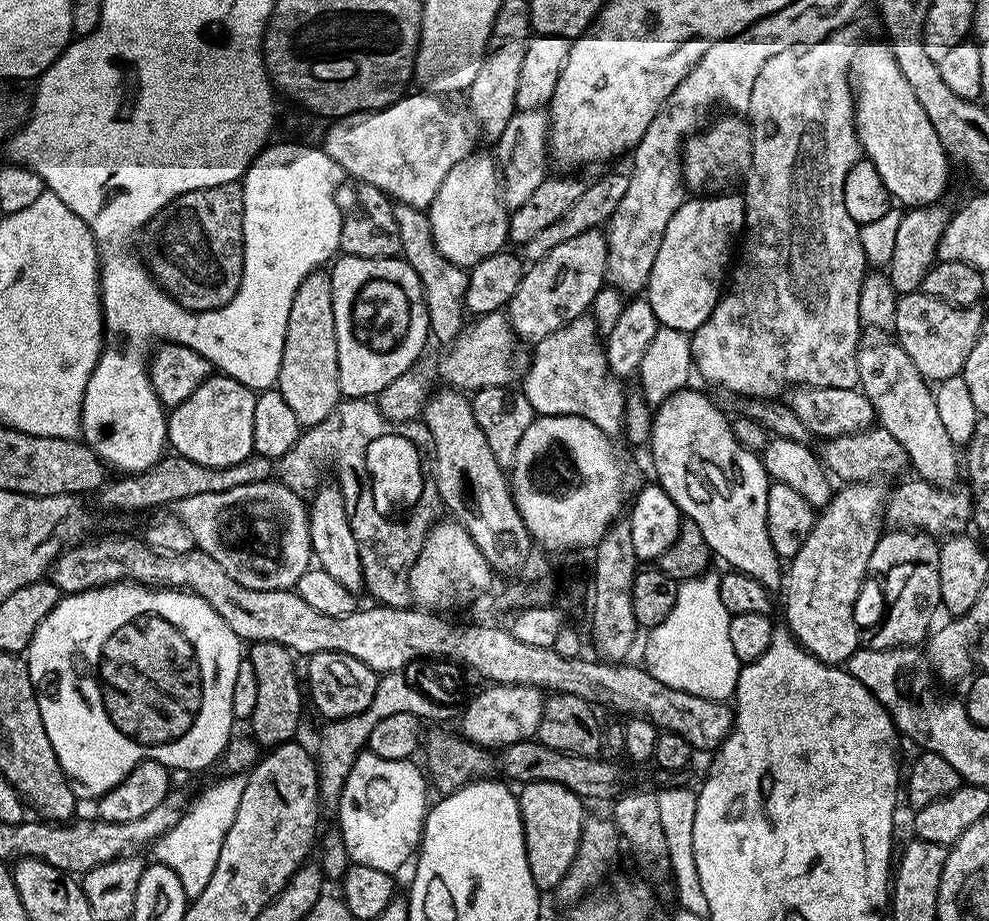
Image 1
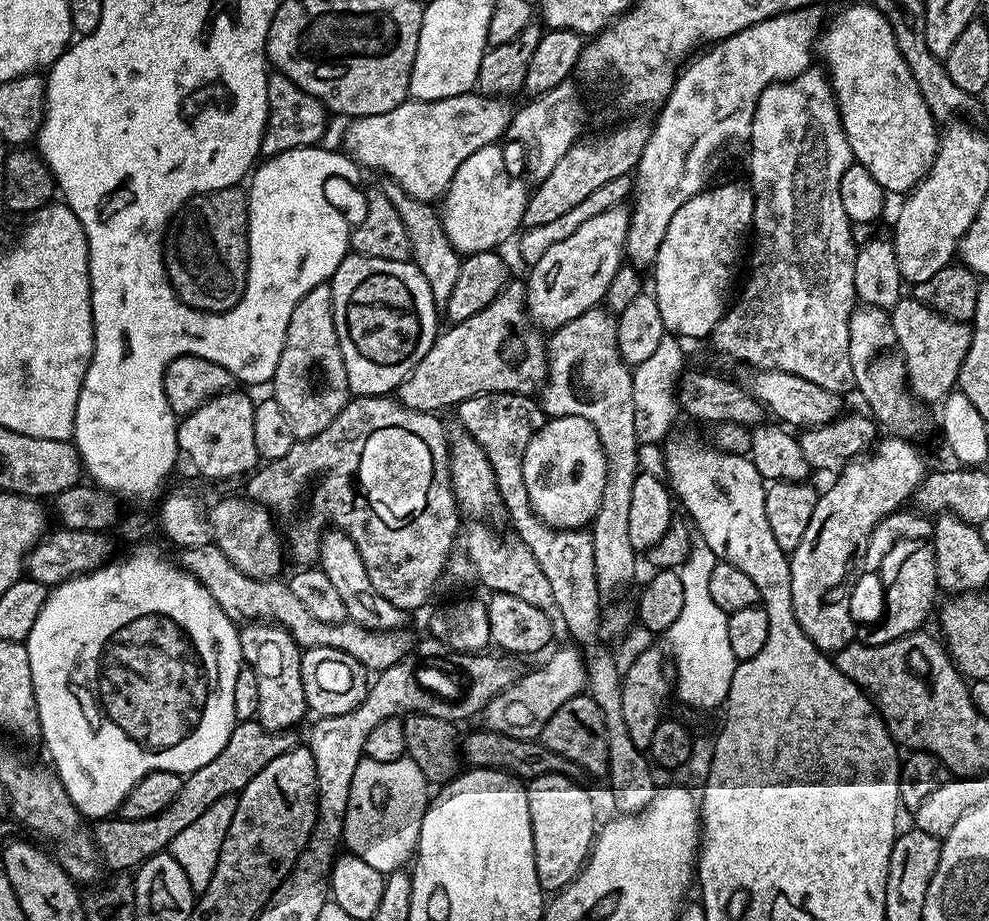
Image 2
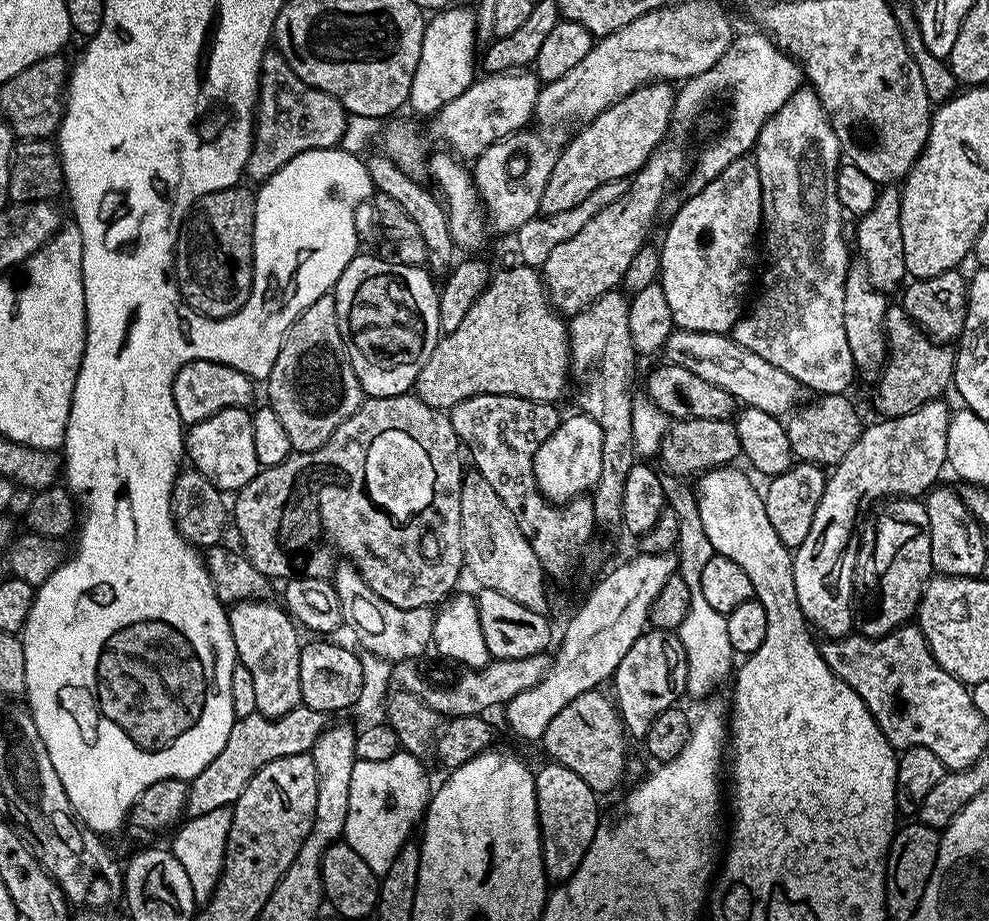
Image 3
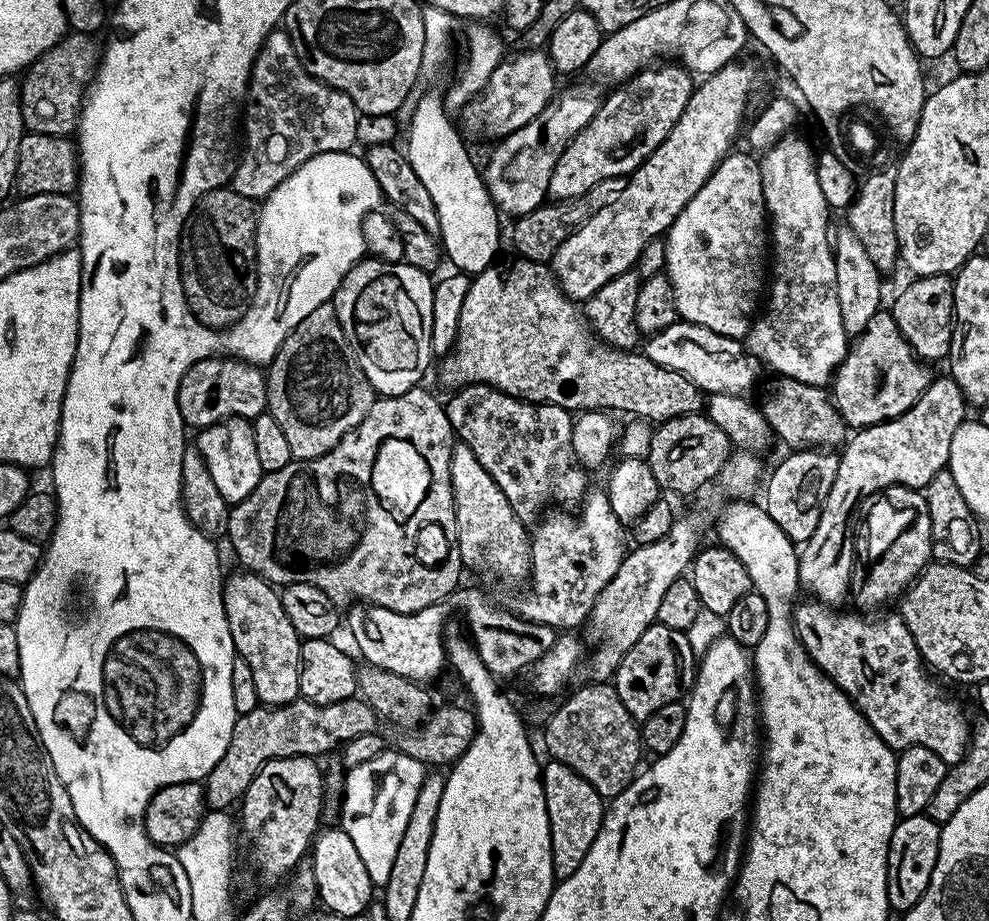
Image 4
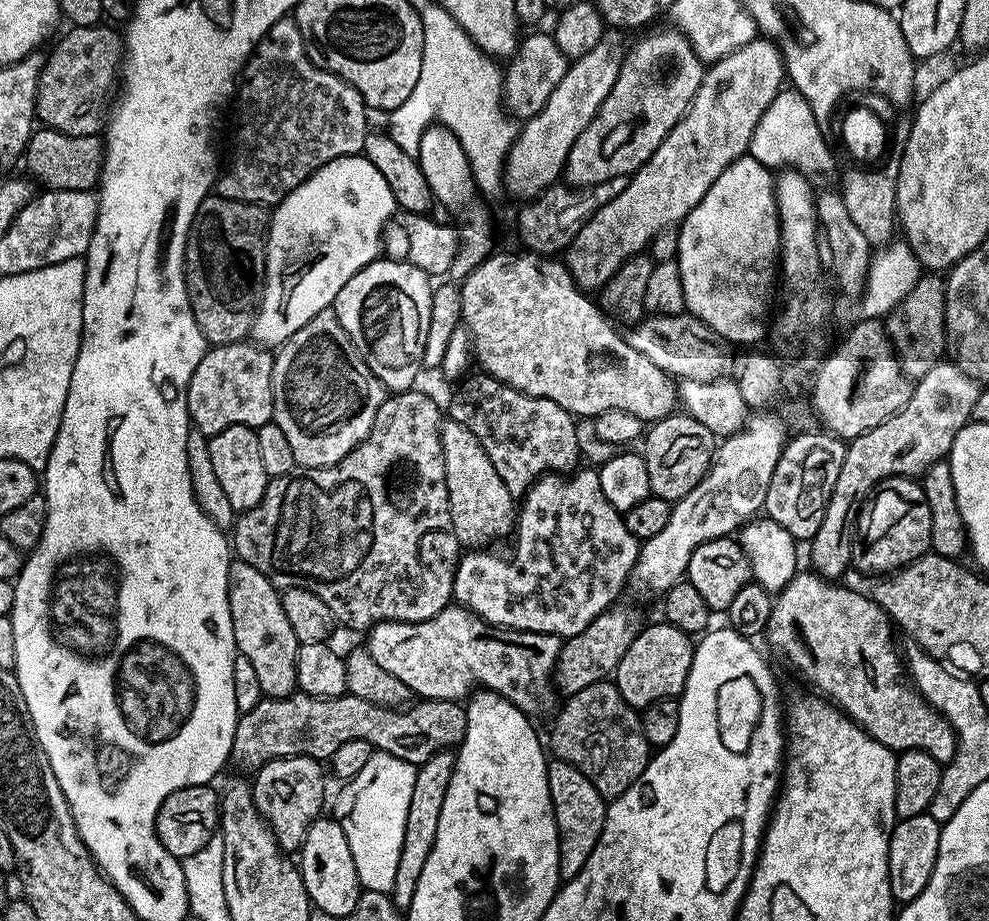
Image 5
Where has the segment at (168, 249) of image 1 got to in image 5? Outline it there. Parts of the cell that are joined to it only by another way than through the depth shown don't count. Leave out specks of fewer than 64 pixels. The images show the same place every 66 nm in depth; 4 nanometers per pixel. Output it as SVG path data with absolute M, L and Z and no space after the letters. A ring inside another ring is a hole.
M215 194L206 197L194 214L184 243L184 285L192 316L209 345L238 344L251 333L256 314L260 311L260 300L264 296L265 235L269 219L269 209L263 204L227 200Z

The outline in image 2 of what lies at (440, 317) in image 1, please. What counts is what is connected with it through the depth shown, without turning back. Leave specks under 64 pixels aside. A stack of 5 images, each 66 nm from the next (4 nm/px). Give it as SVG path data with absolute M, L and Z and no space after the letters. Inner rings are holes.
M385 179L382 187L386 198L390 198L394 210L398 210L398 218L402 218L402 226L406 226L406 238L410 238L412 251L411 263L415 264L418 270L422 270L422 278L430 282L430 294L434 294L434 302L437 306L447 304L451 292L454 291L454 282L458 282L462 256L446 238L444 222L437 205L406 194L406 190L402 190L402 186L398 186L398 182L393 180Z

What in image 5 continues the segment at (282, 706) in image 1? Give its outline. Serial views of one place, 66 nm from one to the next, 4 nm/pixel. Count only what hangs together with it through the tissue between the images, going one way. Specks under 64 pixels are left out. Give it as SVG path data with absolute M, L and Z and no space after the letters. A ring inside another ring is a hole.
M236 558L228 566L228 601L230 602L230 618L234 626L236 651L239 655L250 658L265 697L282 698L292 695L297 691L296 652L300 649L301 643L297 640L293 628L290 627L290 621L286 618L286 610L282 610L280 592L276 585L268 581L266 574L261 574L260 571L254 570L254 566Z

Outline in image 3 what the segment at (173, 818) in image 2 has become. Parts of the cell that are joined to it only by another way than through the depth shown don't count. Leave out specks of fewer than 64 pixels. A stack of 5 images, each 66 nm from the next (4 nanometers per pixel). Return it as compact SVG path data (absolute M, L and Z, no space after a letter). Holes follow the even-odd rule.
M303 706L290 710L290 714L282 714L278 718L266 718L255 712L241 720L235 720L230 730L230 738L226 738L226 746L218 750L214 762L202 770L188 785L185 813L189 817L210 814L210 810L218 810L235 805L236 799L246 790L250 778L262 770L270 762L278 758L290 758L294 754L311 753L314 742L326 727L325 713L310 710Z

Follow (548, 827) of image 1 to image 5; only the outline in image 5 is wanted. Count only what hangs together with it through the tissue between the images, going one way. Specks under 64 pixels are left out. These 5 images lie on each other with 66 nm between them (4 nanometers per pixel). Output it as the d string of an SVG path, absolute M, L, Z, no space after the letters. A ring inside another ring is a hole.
M549 759L548 785L560 839L560 878L561 881L573 880L578 870L586 866L586 858L590 858L602 834L606 801L598 794L598 790L594 790L586 774L582 774L582 770L570 766L570 762L565 760Z

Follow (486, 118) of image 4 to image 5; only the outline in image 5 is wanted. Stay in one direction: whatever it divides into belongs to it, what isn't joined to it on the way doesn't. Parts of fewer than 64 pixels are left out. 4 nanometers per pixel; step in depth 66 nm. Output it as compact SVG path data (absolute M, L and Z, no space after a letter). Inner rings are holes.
M540 30L529 31L532 33L528 37L525 35L519 41L516 51L507 61L507 64L509 63L508 68L506 64L503 69L503 105L520 122L528 120L532 116L537 116L542 110L542 106L546 106L550 94L554 94L554 86L558 86L558 82L562 82L570 63L568 57L562 54L562 50L558 50L555 35L548 33L547 36L544 32L536 31Z

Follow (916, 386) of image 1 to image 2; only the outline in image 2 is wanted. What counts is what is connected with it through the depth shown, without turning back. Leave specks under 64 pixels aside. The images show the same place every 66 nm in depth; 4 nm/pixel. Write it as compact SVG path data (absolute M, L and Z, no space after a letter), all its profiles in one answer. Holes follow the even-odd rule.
M860 304L853 308L850 314L850 370L855 391L860 391L861 398L868 403L867 411L874 417L877 425L884 427L885 424L888 427L887 431L897 436L916 438L924 424L925 409L908 387L904 351L900 349L900 343L894 334L891 315L885 309L875 308L869 304Z

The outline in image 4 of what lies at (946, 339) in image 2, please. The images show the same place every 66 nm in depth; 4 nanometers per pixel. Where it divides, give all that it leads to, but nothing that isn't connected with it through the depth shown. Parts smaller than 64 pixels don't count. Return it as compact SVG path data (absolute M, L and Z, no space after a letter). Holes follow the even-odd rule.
M881 310L870 318L866 330L851 341L846 358L831 381L830 396L849 429L868 428L906 414L934 379L928 368L902 338L891 311Z

